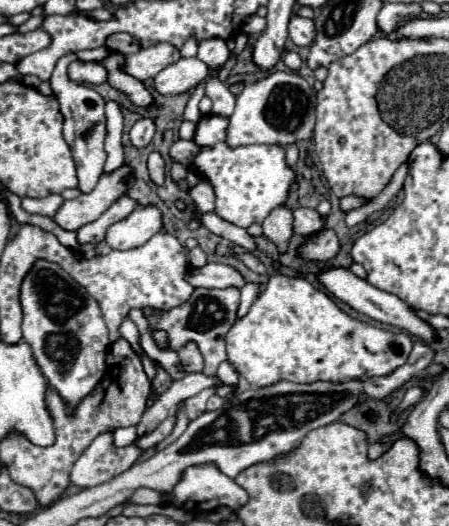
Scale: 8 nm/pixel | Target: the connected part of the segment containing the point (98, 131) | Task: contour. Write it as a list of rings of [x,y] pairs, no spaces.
[[[75,54],[59,58],[59,62],[55,64],[55,70],[53,70],[53,76],[49,78],[49,84],[51,84],[53,96],[59,100],[59,108],[61,108],[61,114],[65,118],[65,122],[63,122],[63,138],[69,144],[75,166],[77,166],[79,190],[87,194],[97,186],[97,182],[99,182],[99,178],[103,174],[103,164],[105,164],[105,158],[107,158],[107,152],[105,152],[107,116],[105,116],[105,100],[91,86],[69,80],[67,66],[73,60],[75,60]]]

